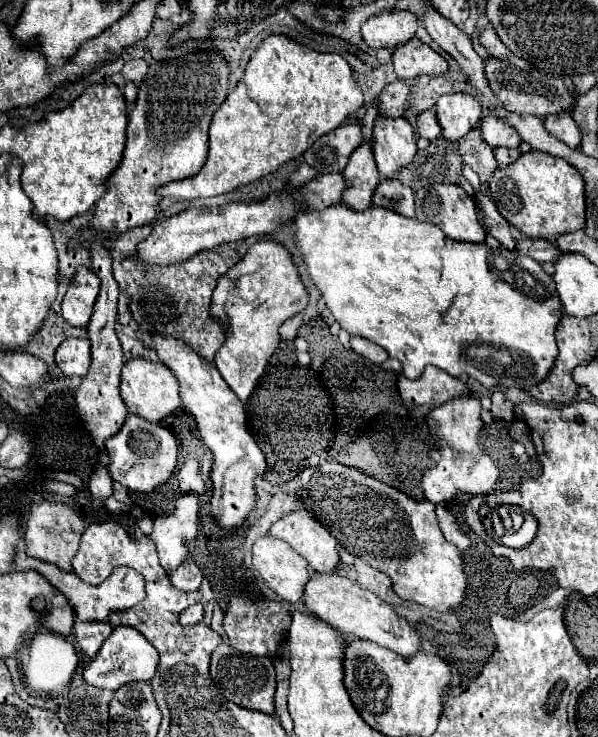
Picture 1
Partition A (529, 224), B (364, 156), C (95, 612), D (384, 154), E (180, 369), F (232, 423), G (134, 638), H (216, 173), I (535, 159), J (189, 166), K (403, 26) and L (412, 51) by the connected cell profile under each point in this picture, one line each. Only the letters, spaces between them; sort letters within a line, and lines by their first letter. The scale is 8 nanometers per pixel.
A I
B
C
D
E F
G
H
J
K
L

